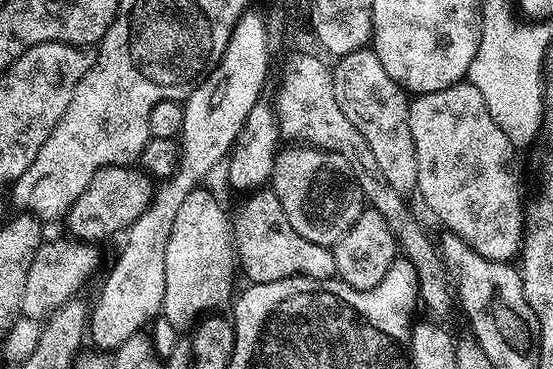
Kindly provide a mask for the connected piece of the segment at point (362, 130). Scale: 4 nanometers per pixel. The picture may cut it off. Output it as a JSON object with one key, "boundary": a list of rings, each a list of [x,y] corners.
{"boundary":[[[373,49],[348,53],[337,60],[332,67],[332,89],[344,117],[356,125],[356,133],[368,141],[379,171],[390,180],[392,189],[403,197],[413,196],[416,191],[416,145],[412,141],[412,129],[408,125],[410,99],[407,92],[380,65]]]}

